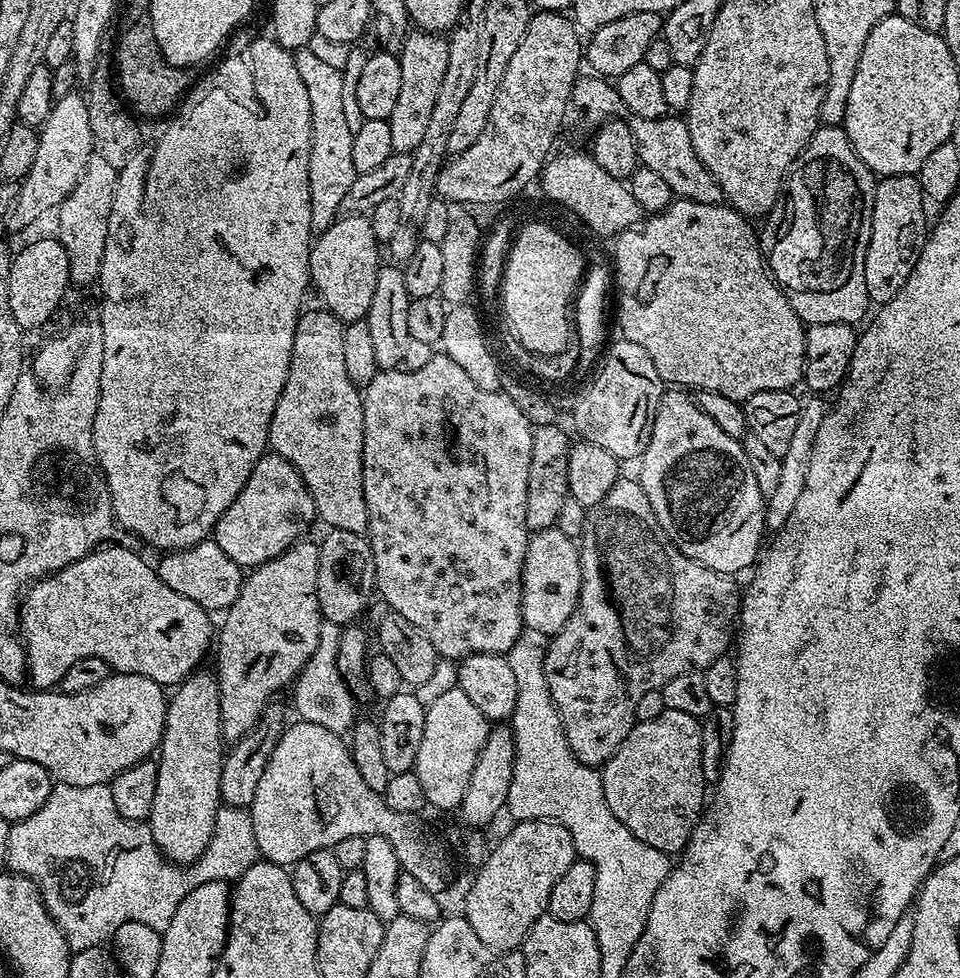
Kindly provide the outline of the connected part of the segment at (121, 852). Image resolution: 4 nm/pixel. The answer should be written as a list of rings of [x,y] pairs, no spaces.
[[[57,783],[50,798],[46,798],[46,802],[42,802],[42,806],[38,806],[30,818],[12,824],[6,850],[7,867],[13,873],[29,876],[39,886],[48,913],[63,930],[72,952],[107,945],[115,931],[126,922],[145,923],[162,934],[166,926],[170,926],[170,918],[174,918],[174,910],[178,910],[186,894],[193,892],[200,884],[215,880],[235,882],[261,859],[251,815],[243,808],[221,806],[216,811],[212,840],[204,853],[193,864],[184,867],[174,864],[160,852],[147,823],[122,818],[108,784]]]

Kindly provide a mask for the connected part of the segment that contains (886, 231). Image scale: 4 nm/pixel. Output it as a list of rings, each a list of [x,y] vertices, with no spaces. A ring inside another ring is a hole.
[[[885,176],[876,185],[874,210],[872,211],[872,233],[866,250],[866,294],[873,305],[890,302],[918,262],[918,254],[930,231],[930,216],[924,213],[926,201],[916,176]]]

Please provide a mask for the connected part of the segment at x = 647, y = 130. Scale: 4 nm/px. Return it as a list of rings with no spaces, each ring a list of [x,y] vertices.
[[[676,114],[662,118],[635,118],[631,126],[640,164],[662,174],[663,180],[670,185],[673,197],[703,204],[725,203],[722,186],[718,186],[718,182],[708,173],[708,167],[701,162],[698,154],[694,154],[694,142],[690,142],[687,119]]]

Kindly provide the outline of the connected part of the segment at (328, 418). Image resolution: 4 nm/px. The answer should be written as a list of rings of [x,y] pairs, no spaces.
[[[323,306],[309,307],[301,311],[294,334],[294,350],[290,362],[290,374],[286,386],[282,386],[282,398],[274,406],[274,418],[270,418],[268,446],[286,462],[300,471],[310,494],[314,498],[316,515],[328,523],[329,529],[367,533],[366,494],[362,490],[362,446],[364,445],[364,401],[361,389],[346,374],[346,358],[342,354],[342,334],[345,321],[337,318]]]

